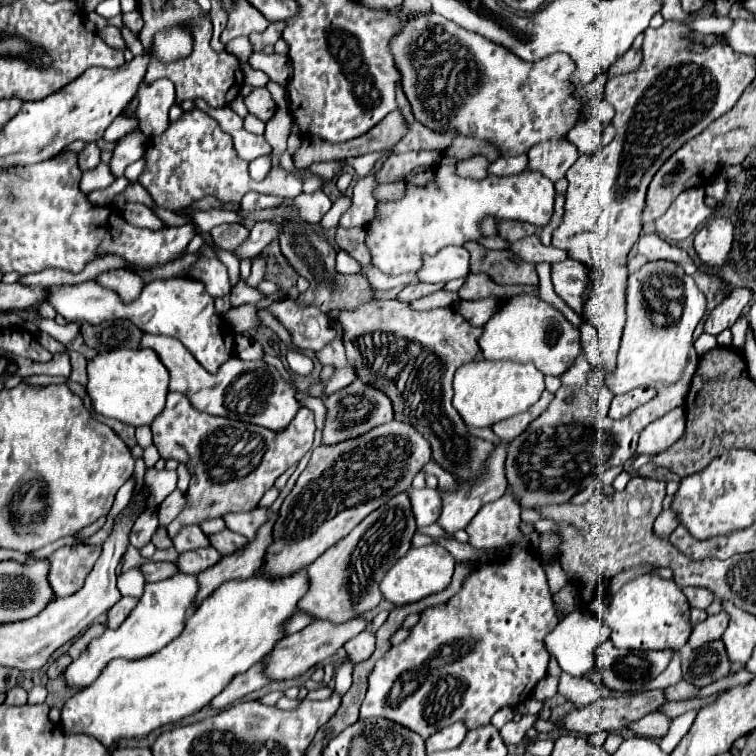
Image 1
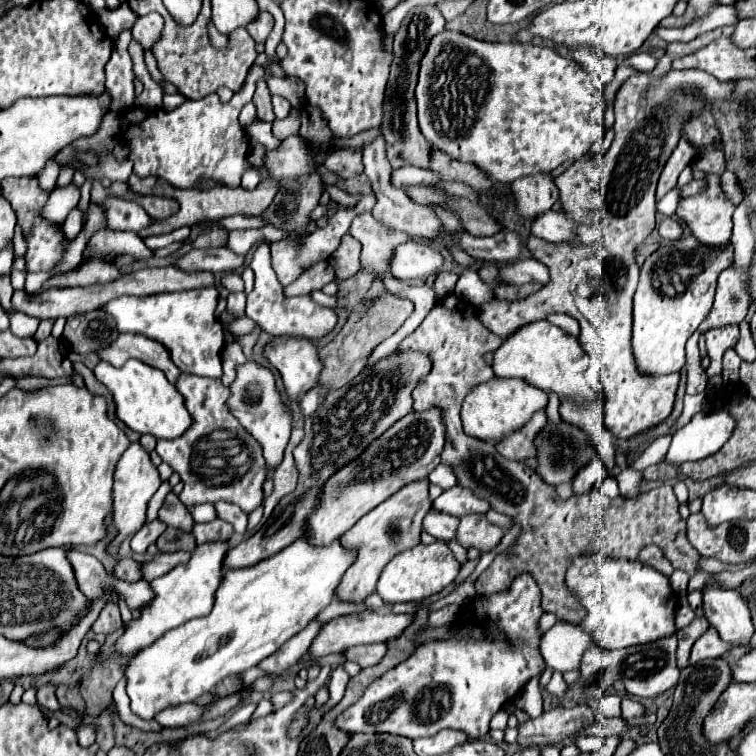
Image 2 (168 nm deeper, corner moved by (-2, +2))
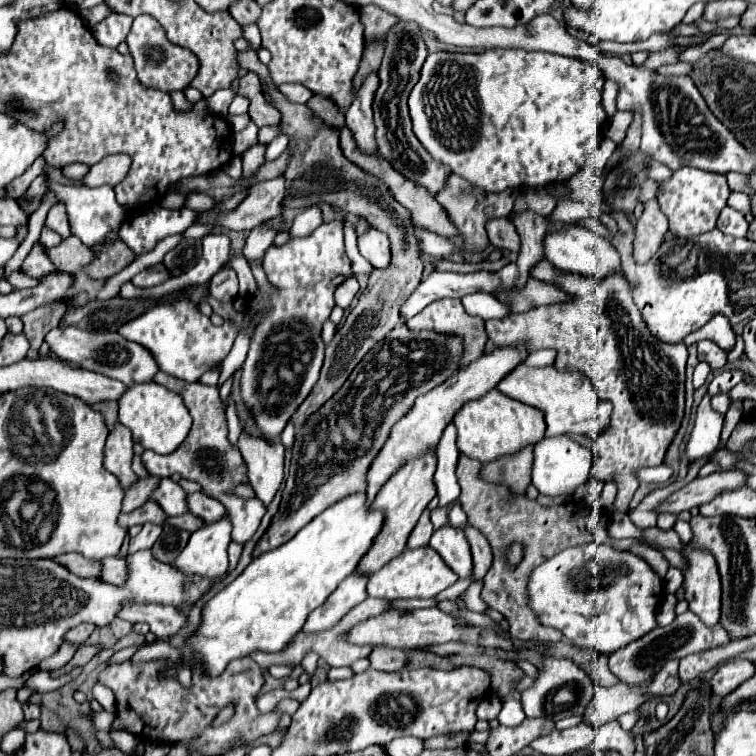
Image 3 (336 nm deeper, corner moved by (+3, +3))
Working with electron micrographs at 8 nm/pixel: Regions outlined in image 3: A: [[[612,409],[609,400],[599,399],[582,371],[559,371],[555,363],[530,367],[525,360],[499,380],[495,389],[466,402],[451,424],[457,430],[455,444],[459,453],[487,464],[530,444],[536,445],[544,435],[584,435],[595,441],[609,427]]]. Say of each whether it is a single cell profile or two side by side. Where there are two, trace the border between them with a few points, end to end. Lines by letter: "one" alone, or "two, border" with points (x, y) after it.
A: two, border (494, 389), (537, 408), (542, 413), (545, 434)

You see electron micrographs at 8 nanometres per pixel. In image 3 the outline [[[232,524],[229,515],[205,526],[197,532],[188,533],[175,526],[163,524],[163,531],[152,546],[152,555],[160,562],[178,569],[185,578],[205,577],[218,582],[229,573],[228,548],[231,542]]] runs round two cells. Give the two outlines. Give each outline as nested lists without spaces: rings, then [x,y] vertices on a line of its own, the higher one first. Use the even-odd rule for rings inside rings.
[[[229,515],[190,535],[188,544],[170,566],[185,578],[205,577],[218,582],[229,573],[228,548],[232,524]]]
[[[163,524],[163,531],[152,546],[152,555],[160,562],[170,565],[186,547],[190,535],[191,533],[186,532],[186,530]]]

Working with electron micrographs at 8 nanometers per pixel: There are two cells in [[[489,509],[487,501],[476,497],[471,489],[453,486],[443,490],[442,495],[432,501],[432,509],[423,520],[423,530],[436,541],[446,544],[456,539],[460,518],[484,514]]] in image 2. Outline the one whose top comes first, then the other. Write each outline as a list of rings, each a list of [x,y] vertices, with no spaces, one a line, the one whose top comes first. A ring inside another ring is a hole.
[[[453,486],[443,490],[442,495],[432,501],[432,508],[439,513],[462,518],[471,514],[484,514],[489,511],[490,506],[487,501],[476,497],[471,489]]]
[[[432,508],[424,517],[423,530],[436,541],[443,541],[446,544],[448,541],[456,539],[459,520],[460,517],[439,513]]]

